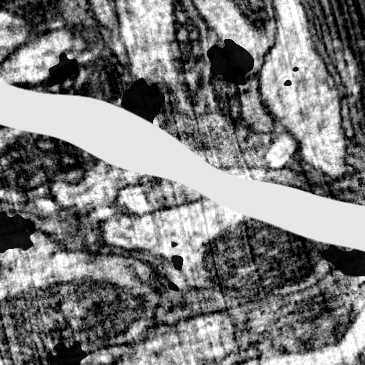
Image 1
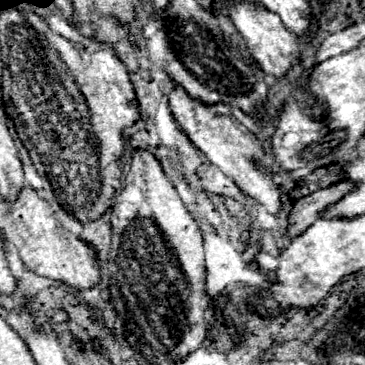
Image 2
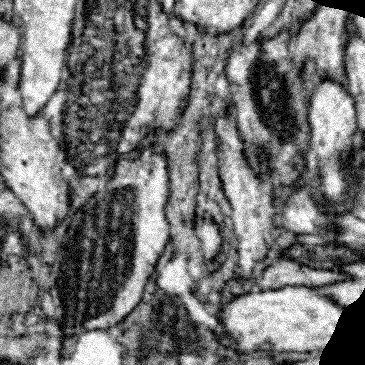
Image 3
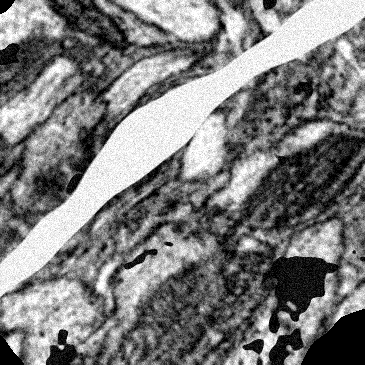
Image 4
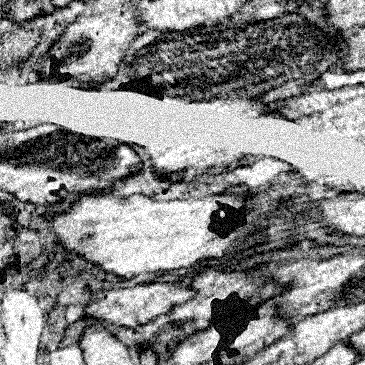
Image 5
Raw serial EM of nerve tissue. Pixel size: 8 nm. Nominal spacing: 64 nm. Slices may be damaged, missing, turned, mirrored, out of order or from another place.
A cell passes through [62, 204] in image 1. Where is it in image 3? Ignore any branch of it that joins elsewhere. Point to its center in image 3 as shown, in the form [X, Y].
[249, 194]

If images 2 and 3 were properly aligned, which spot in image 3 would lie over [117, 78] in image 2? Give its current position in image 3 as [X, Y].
[184, 60]

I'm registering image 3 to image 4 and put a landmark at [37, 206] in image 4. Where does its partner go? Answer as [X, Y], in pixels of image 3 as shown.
[264, 72]

